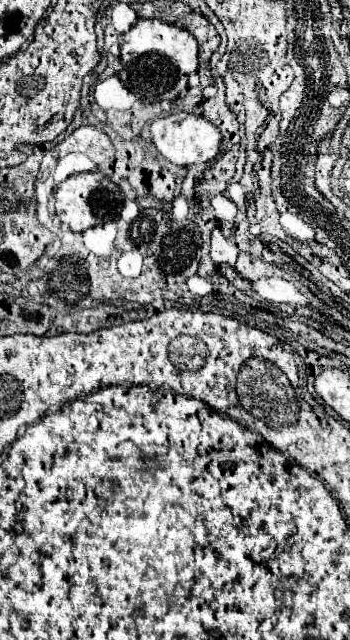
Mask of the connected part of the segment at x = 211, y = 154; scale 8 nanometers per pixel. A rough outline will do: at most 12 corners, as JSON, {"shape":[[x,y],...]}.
{"shape":[[204,117],[154,119],[152,143],[174,165],[208,163],[220,131]]}

